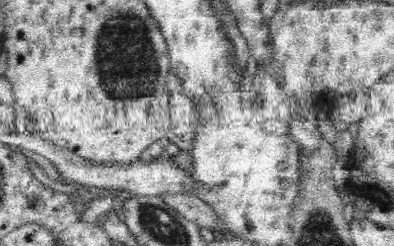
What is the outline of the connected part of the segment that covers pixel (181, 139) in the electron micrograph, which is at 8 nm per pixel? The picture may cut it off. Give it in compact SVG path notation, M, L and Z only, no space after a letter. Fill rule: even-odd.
M182 93L171 94L170 115L171 125L166 137L180 150L190 150L198 119L198 111L195 110L192 98Z

